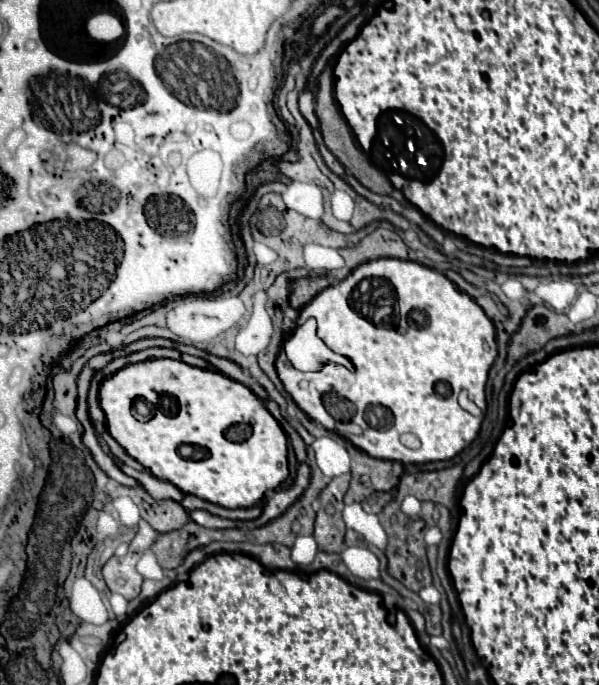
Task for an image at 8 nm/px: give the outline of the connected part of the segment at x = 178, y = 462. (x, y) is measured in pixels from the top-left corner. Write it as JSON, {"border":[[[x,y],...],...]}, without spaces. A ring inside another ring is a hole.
{"border":[[[148,359],[144,363],[126,365],[100,385],[100,407],[106,413],[108,433],[112,433],[112,437],[126,449],[130,457],[142,463],[158,479],[170,481],[182,493],[196,495],[204,501],[228,509],[254,507],[264,499],[266,491],[278,489],[290,473],[288,439],[278,421],[246,385],[232,381],[218,371],[198,369],[174,359]],[[136,399],[152,403],[156,407],[156,417],[148,423],[136,421],[132,415]],[[180,445],[192,445],[196,449],[196,459],[184,459],[178,453]]]}

